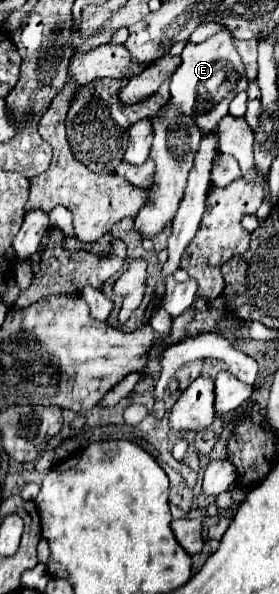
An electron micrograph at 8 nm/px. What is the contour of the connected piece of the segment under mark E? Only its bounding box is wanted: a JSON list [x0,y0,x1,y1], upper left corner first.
[171,31,247,135]

